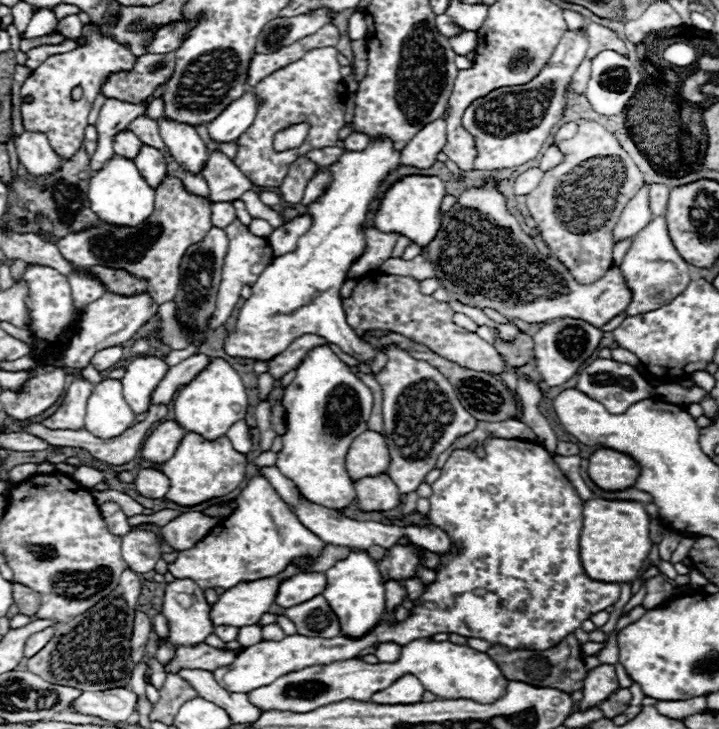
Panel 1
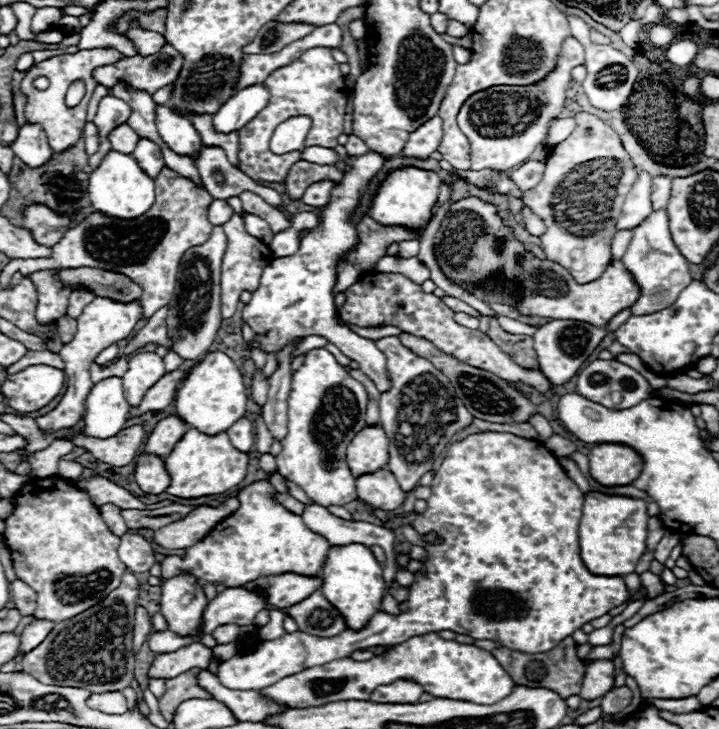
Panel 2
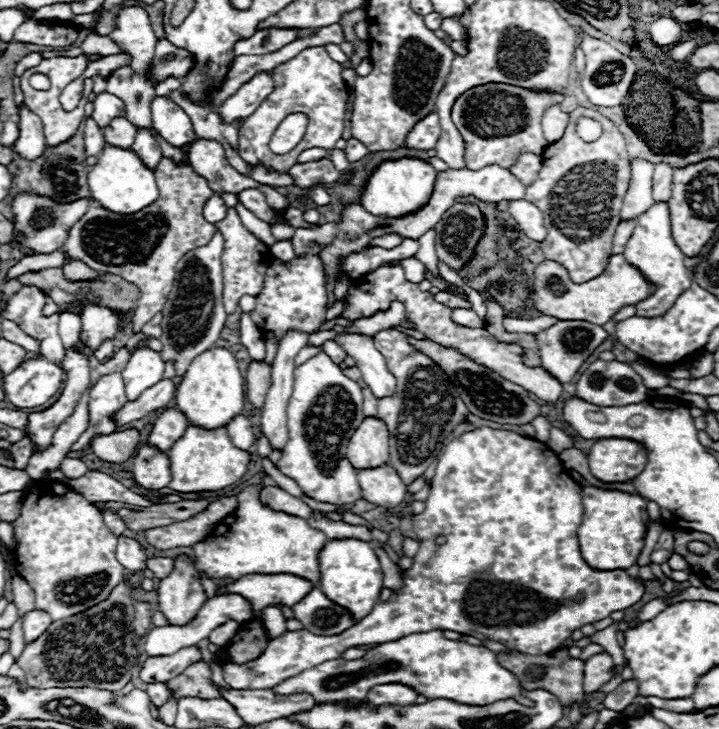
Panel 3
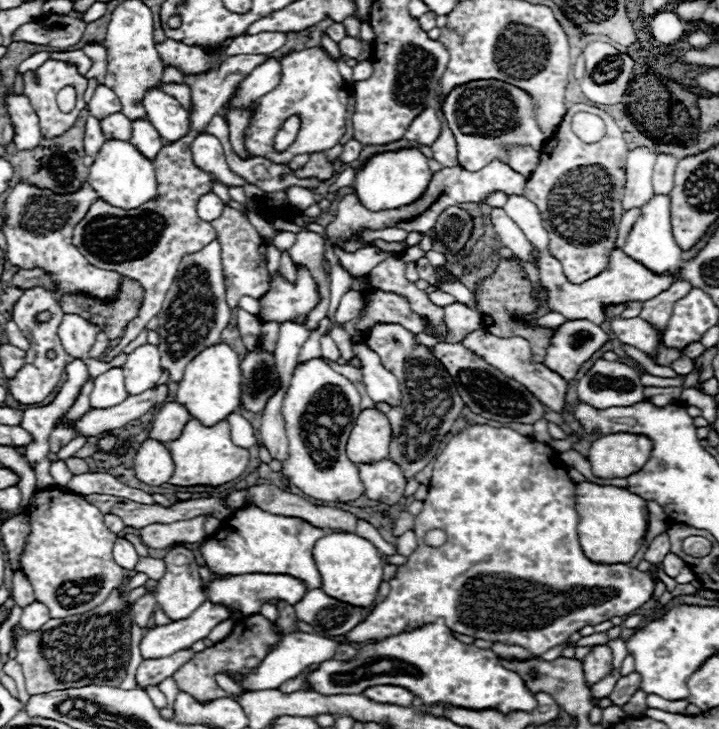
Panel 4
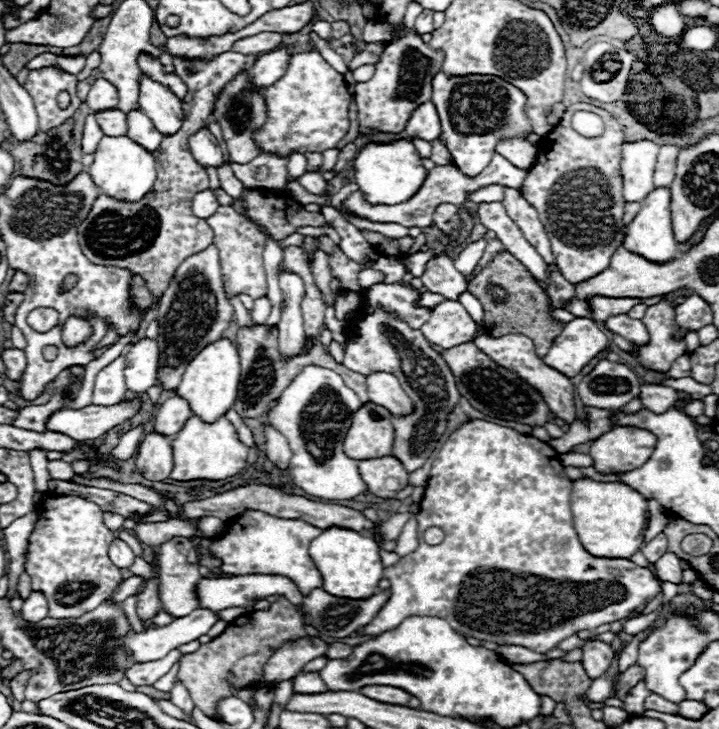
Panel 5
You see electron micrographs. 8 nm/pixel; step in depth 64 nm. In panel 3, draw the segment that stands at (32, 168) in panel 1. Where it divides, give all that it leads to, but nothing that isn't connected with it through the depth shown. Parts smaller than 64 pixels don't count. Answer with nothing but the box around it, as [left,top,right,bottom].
[12,104,46,160]

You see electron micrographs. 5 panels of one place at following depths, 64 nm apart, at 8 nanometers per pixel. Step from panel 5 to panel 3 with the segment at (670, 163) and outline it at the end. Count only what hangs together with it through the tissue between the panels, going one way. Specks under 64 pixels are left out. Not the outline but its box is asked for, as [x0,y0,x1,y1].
[652,164,672,202]

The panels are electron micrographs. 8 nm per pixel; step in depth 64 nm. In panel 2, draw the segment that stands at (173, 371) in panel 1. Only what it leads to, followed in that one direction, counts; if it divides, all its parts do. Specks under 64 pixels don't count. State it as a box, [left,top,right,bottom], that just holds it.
[130,358,202,416]

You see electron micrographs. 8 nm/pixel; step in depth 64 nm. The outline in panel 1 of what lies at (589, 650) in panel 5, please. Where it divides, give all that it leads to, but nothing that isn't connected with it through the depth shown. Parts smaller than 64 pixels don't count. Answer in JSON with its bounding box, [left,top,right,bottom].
[578,664,620,712]

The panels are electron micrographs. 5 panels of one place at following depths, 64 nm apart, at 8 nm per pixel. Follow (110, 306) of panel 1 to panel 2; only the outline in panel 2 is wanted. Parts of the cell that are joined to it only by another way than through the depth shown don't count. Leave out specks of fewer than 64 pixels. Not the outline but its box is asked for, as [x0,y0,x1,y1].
[36,298,144,432]

